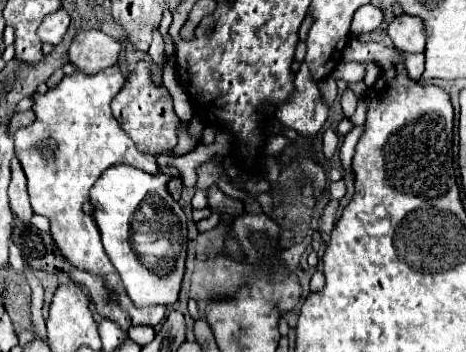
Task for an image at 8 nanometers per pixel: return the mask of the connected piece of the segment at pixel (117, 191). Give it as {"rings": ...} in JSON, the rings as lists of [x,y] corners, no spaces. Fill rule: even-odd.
{"rings":[[[114,165],[114,167],[106,169],[104,175],[90,189],[90,203],[94,207],[92,217],[100,231],[104,251],[106,251],[108,259],[112,261],[112,265],[116,267],[126,291],[128,291],[130,299],[136,303],[136,307],[150,307],[150,305],[170,307],[176,303],[178,293],[180,293],[180,283],[182,283],[182,275],[185,273],[186,249],[181,250],[174,267],[168,273],[156,273],[154,269],[142,265],[136,251],[130,247],[130,219],[136,213],[136,209],[140,207],[140,203],[150,195],[158,195],[158,197],[162,197],[162,201],[174,201],[166,189],[170,179],[172,177],[164,175],[164,173],[148,175],[130,165]]]}

